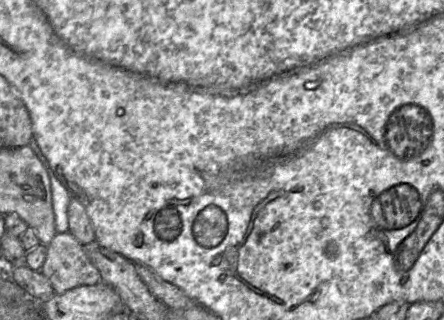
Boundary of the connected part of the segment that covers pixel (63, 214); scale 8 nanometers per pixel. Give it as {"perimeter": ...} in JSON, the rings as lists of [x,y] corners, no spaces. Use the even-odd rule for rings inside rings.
{"perimeter":[[[33,137],[28,145],[30,145],[39,160],[44,165],[50,179],[56,231],[57,233],[67,232],[69,231],[68,206],[71,201],[72,194],[57,178],[54,171],[50,167],[48,160],[43,155],[40,147]]]}

